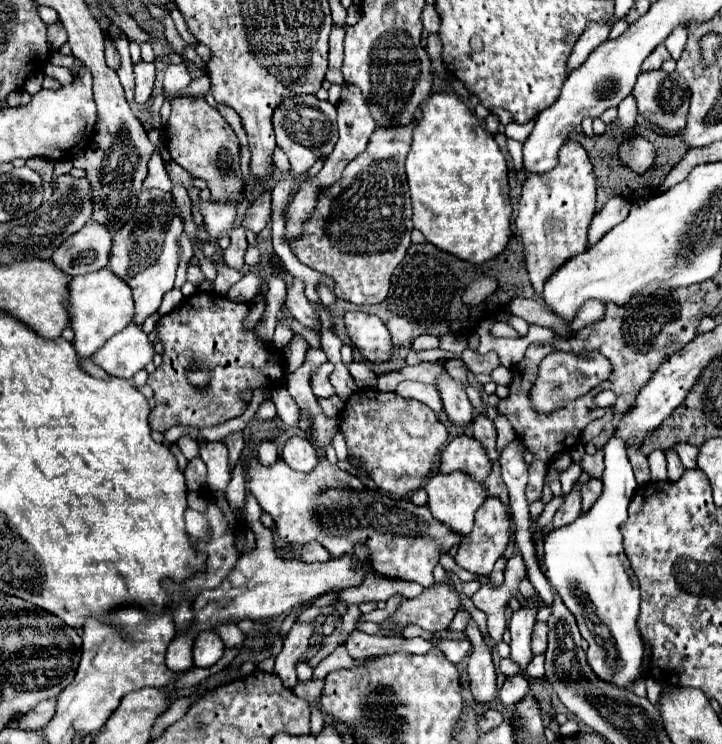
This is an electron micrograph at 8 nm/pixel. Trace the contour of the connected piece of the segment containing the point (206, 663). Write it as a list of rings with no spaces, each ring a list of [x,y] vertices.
[[[202,630],[194,636],[194,646],[192,646],[194,666],[210,668],[222,658],[222,654],[224,654],[224,642],[214,630]]]

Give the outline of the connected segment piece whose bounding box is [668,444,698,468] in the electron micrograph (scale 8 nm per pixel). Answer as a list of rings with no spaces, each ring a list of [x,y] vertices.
[[[676,444],[674,448],[668,448],[668,450],[674,450],[678,452],[684,468],[696,468],[696,452],[698,448],[696,446],[688,446],[688,444]]]

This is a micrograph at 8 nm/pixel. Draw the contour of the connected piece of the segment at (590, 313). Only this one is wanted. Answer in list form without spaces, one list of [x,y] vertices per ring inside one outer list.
[[[597,300],[586,301],[575,318],[569,322],[570,331],[576,333],[586,325],[601,320],[605,315],[604,305]]]

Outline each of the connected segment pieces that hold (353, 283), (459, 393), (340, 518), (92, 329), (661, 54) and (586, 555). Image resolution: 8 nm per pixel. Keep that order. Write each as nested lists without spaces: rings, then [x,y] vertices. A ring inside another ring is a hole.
[[[416,120],[406,126],[376,128],[366,150],[346,166],[342,178],[320,192],[304,238],[290,246],[302,264],[334,280],[336,298],[352,304],[380,304],[388,296],[394,268],[410,248],[412,206],[404,160],[414,126]]]
[[[442,374],[438,378],[436,390],[440,392],[444,410],[448,412],[450,420],[456,426],[468,426],[472,422],[472,404],[466,396],[466,390],[460,382],[452,380],[448,374]]]
[[[314,442],[312,446],[318,452],[318,466],[310,474],[290,470],[282,459],[272,466],[264,466],[258,454],[246,454],[246,488],[262,510],[272,516],[278,536],[290,546],[320,542],[332,558],[350,554],[354,542],[360,540],[368,544],[372,568],[378,574],[418,582],[428,588],[440,552],[450,550],[462,536],[448,532],[444,524],[434,520],[428,506],[418,508],[398,496],[386,496],[366,488],[356,476],[332,466]]]
[[[102,268],[100,272],[92,272],[88,276],[76,276],[68,282],[68,318],[70,328],[76,334],[76,352],[82,358],[90,358],[104,342],[120,332],[124,326],[130,324],[132,312],[134,312],[134,300],[132,290],[122,284],[120,278],[112,276],[108,268]]]
[[[664,44],[656,46],[656,48],[654,48],[654,52],[644,60],[644,64],[642,64],[642,72],[658,70],[658,68],[668,60],[668,58],[670,58],[670,52],[666,50],[666,46],[664,46]]]
[[[610,438],[604,452],[604,494],[588,514],[582,514],[568,528],[546,534],[544,574],[578,620],[580,634],[588,642],[586,656],[594,674],[616,688],[630,688],[648,672],[642,664],[644,642],[636,626],[640,604],[638,580],[624,554],[620,534],[620,524],[628,516],[628,504],[638,484],[620,438]]]

